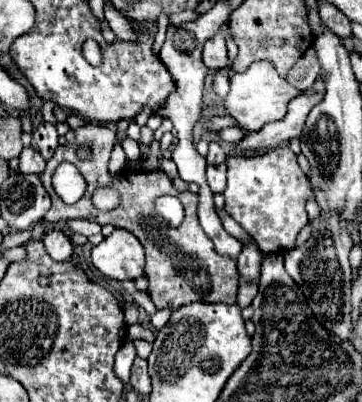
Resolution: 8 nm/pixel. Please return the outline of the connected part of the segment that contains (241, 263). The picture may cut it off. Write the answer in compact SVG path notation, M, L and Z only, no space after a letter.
M253 241L243 243L243 251L237 257L239 275L243 275L243 277L247 277L251 281L257 281L259 279L261 261L263 261L263 253L259 251L259 247Z

